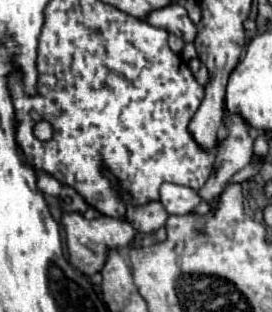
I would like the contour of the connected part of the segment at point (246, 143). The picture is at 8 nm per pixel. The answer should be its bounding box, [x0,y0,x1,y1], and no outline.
[199,115,253,201]

